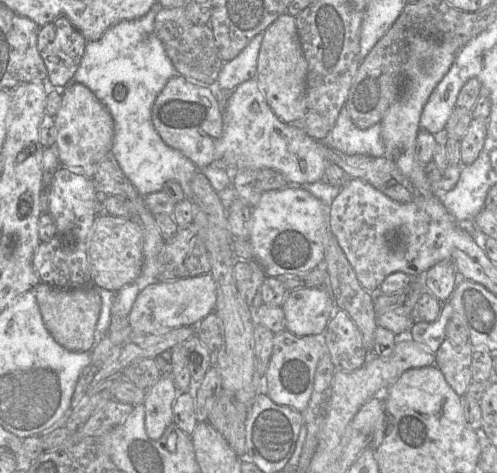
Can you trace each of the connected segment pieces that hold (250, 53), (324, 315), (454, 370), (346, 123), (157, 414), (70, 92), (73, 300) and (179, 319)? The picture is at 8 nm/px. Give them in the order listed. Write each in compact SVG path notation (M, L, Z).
M264 32L257 34L234 59L223 63L217 79L223 91L233 91L241 83L256 78L263 37Z
M298 288L289 291L281 307L286 330L296 336L323 336L337 309L327 288Z
M447 337L435 353L435 365L441 370L452 389L463 396L472 379L473 347L470 343L455 344Z
M345 105L327 141L321 142L347 155L361 154L373 157L385 155L385 147L381 139L381 124L377 123L368 129L359 129L352 122Z
M161 376L160 379L151 388L146 390L146 395L143 403L145 407L145 429L150 439L159 440L164 434L165 429L171 423L173 423L173 405L179 393L184 392L177 391L177 388L171 376Z
M80 83L64 89L61 106L54 116L56 128L55 152L60 166L93 179L104 156L111 152L114 121L108 109L93 92Z
M39 283L34 288L34 294L44 324L58 344L71 352L86 352L94 348L95 330L102 304L97 287L59 289L46 283Z
M210 273L171 282L144 283L128 320L135 332L160 334L184 326L196 326L215 311L216 284Z

